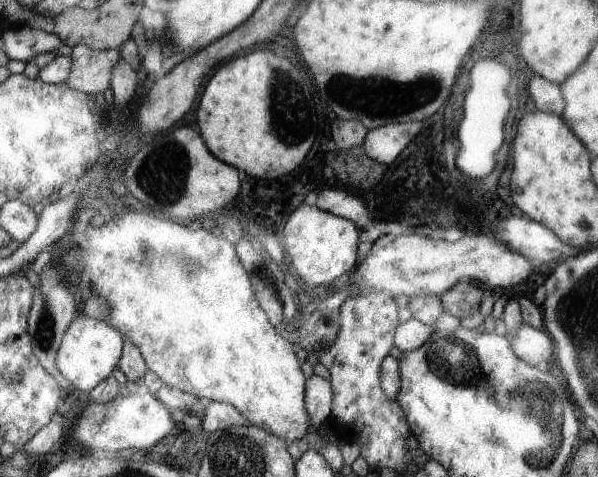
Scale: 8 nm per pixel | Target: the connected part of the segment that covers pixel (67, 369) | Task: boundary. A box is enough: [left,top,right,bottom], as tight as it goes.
[56,314,124,393]

